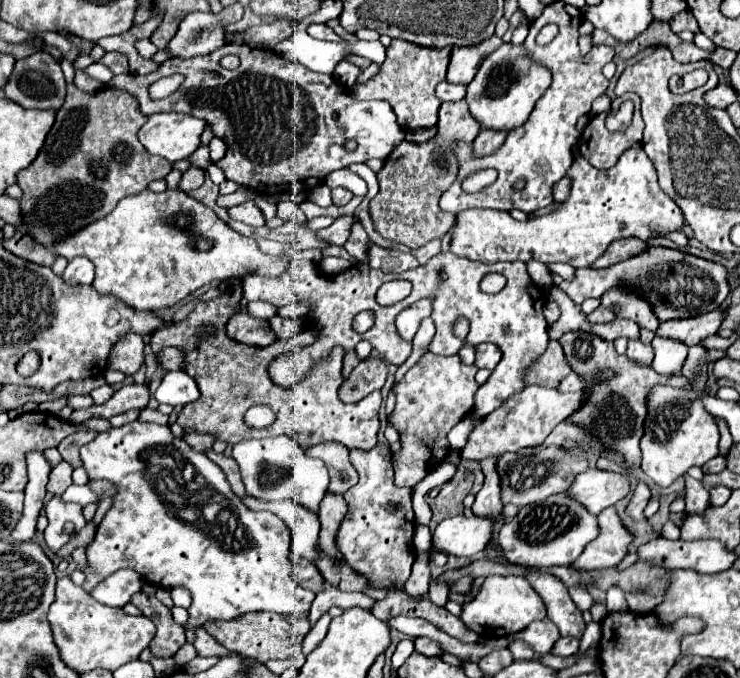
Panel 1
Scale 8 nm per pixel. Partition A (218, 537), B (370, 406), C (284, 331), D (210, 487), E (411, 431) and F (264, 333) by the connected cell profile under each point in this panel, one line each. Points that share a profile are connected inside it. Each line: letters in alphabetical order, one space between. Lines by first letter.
A D
B
C
E
F

